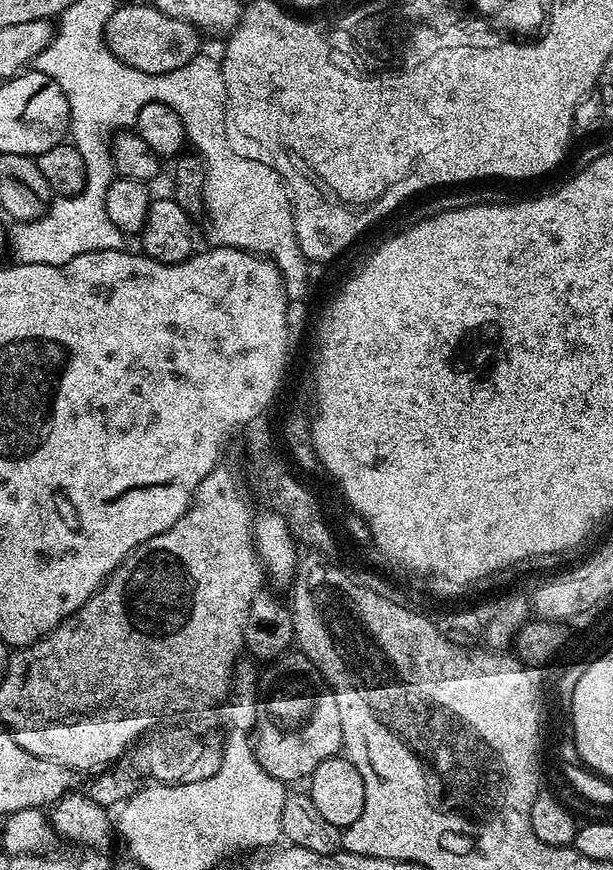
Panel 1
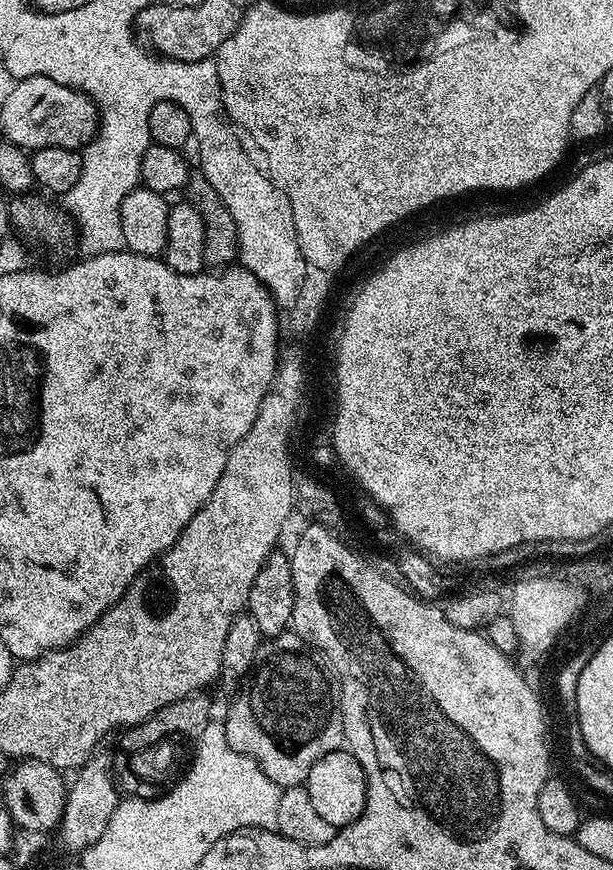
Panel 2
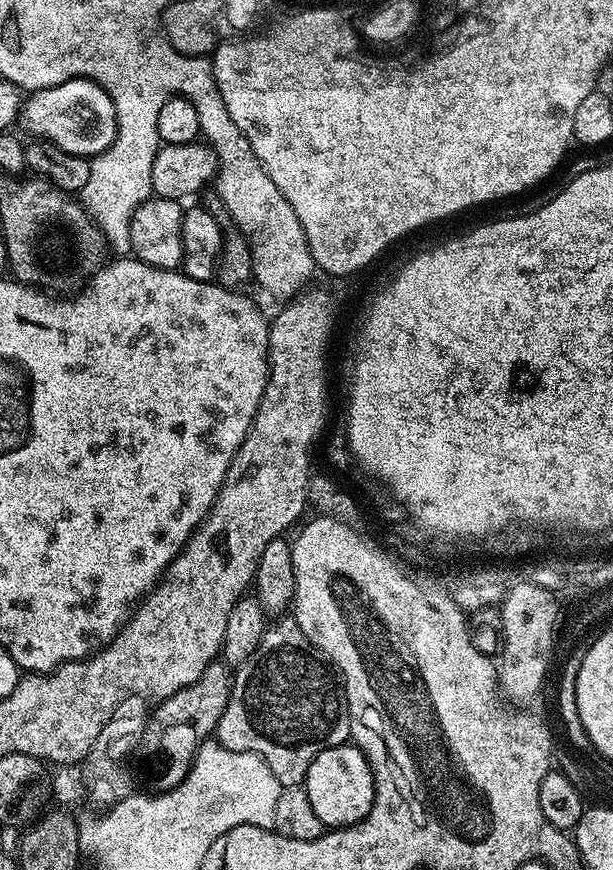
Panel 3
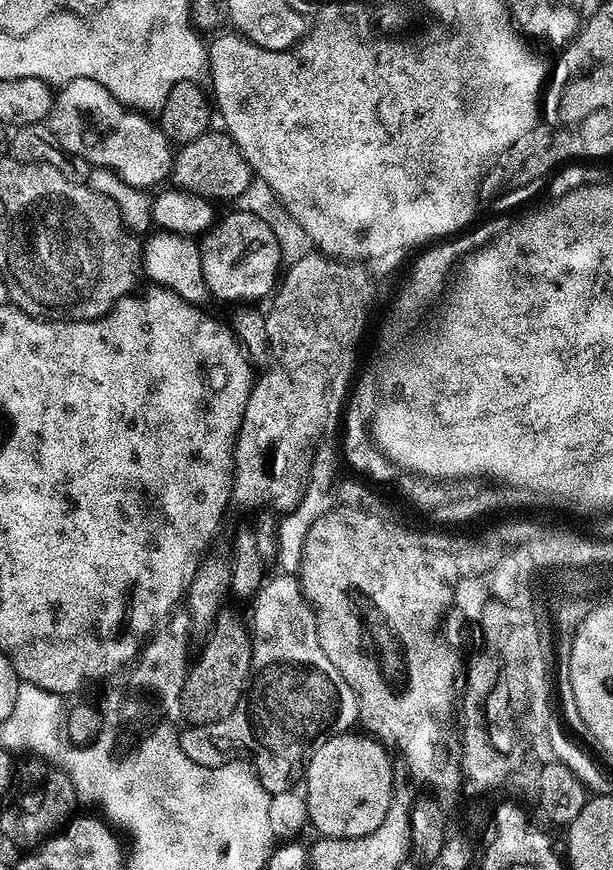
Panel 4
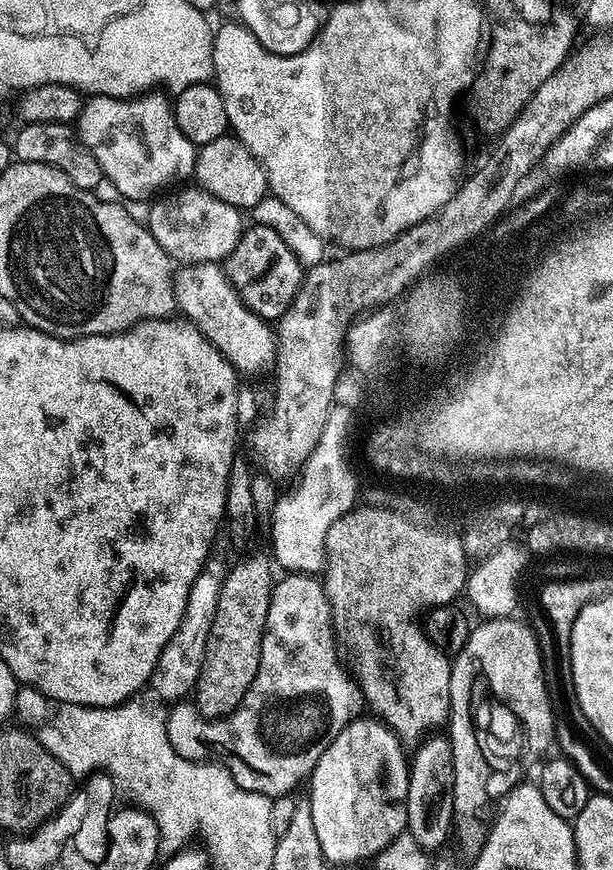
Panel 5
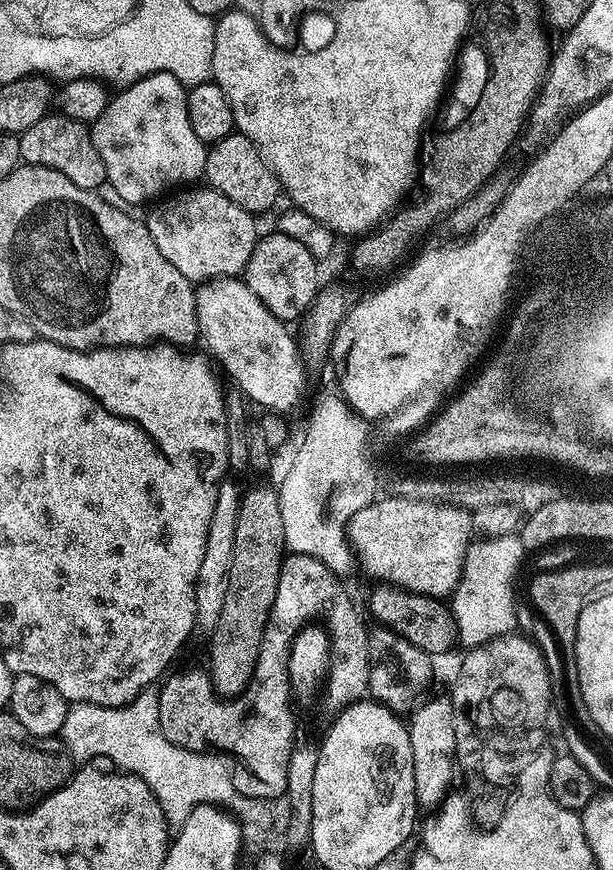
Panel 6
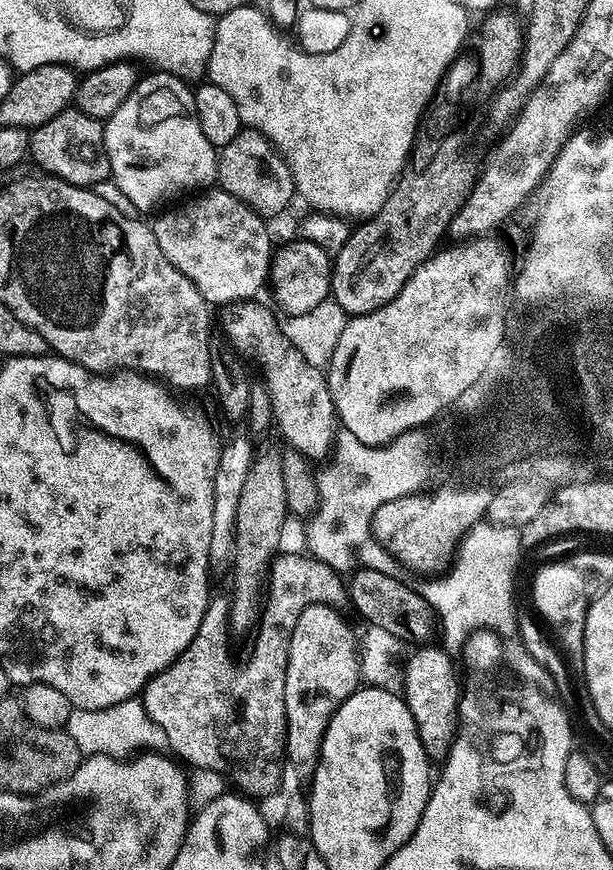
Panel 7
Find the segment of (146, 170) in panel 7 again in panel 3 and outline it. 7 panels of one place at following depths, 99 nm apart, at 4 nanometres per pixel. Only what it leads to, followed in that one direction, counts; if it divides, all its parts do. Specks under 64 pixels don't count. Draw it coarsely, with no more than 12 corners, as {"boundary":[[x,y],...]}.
{"boundary":[[90,79],[33,92],[33,137],[94,157],[116,140],[110,94]]}

